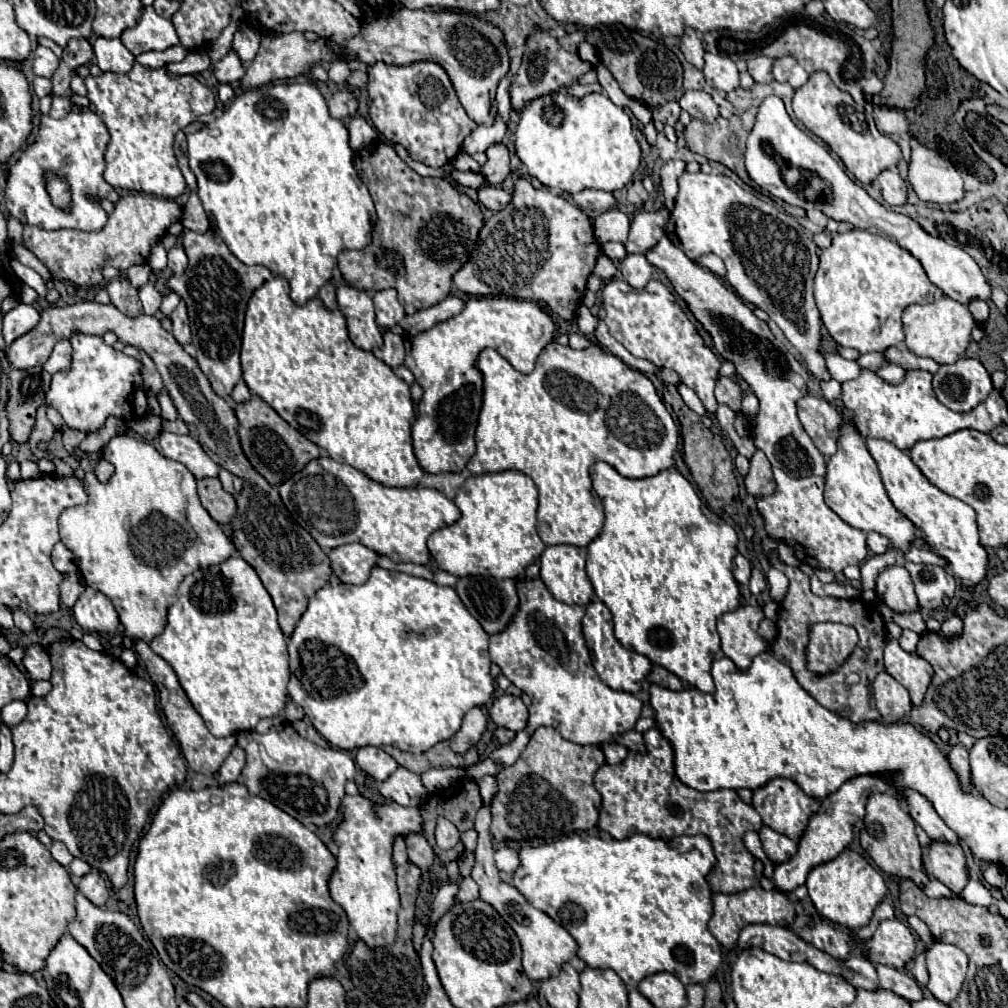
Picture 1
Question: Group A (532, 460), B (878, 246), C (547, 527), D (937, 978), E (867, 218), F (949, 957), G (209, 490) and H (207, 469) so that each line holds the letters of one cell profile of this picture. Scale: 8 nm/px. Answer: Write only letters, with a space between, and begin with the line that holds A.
A C
B
D F
E
G
H

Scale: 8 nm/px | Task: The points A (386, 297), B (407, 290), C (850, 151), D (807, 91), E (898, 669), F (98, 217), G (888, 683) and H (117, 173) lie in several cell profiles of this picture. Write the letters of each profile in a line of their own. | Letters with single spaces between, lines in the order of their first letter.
A
B
C D
E
F
G
H

